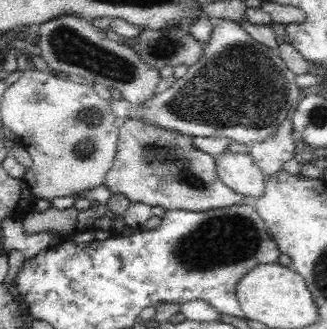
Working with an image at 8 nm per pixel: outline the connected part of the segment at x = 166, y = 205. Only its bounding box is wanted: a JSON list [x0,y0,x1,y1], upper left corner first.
[104,119,246,211]

